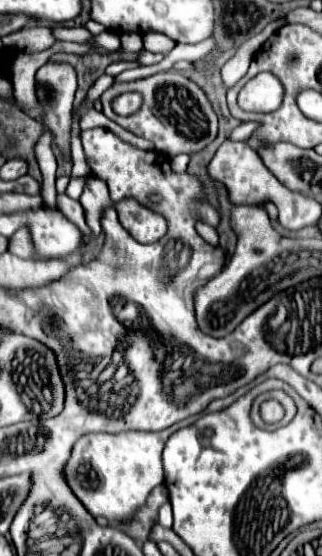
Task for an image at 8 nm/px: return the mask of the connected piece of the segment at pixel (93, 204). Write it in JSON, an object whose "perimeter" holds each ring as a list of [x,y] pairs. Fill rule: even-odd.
{"perimeter":[[[88,174],[86,176],[86,186],[84,186],[84,192],[80,196],[80,204],[84,206],[86,210],[86,222],[88,226],[92,228],[94,236],[100,234],[100,212],[106,208],[106,204],[110,204],[110,198],[108,198],[108,186],[104,180],[100,180],[98,176],[94,174]]]}

